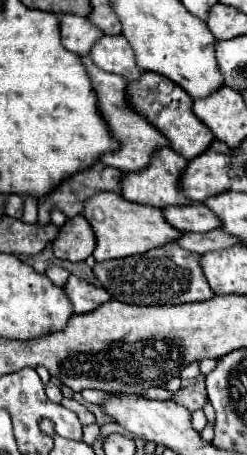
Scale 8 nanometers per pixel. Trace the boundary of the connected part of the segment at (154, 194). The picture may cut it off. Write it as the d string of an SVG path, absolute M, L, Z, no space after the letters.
M162 147L152 155L152 161L144 171L124 175L122 197L128 201L134 201L134 203L150 205L150 207L158 207L158 209L166 209L172 205L190 205L192 201L188 201L184 197L184 193L180 191L180 175L184 173L186 165L188 165L188 161L184 157L180 157L170 147Z

